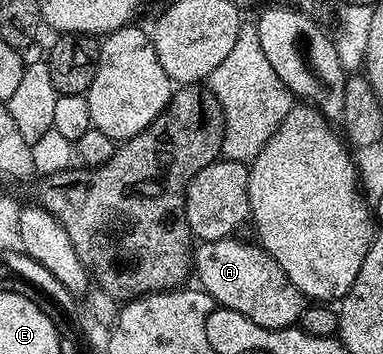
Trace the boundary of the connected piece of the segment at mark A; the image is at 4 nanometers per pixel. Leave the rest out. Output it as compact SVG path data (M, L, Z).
M238 238L208 240L192 252L192 268L201 291L214 299L215 305L240 310L256 326L292 328L308 307L307 297L280 270L280 266L257 243L241 244Z

